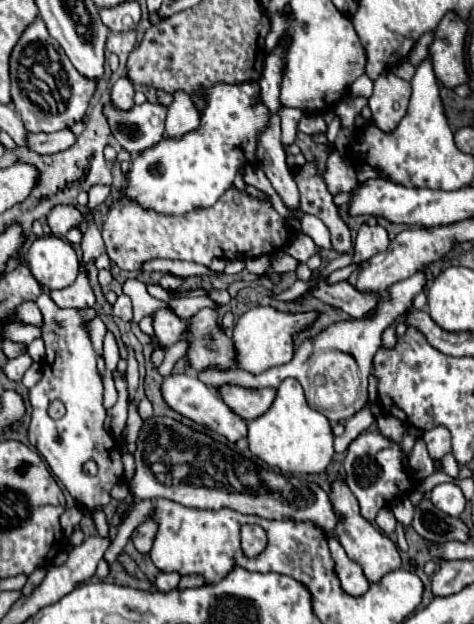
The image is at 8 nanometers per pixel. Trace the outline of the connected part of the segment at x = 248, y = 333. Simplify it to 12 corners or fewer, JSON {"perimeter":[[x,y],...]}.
{"perimeter":[[255,306],[235,328],[239,368],[293,360],[293,336],[319,312]]}

